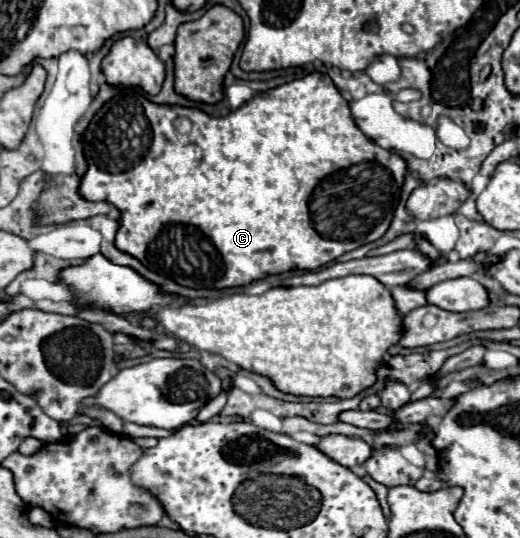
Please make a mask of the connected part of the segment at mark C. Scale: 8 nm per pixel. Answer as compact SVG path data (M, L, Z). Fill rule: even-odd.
M313 72L301 80L293 80L275 90L257 94L253 100L243 104L239 110L233 110L225 118L211 118L197 108L157 106L149 102L141 92L133 88L121 88L117 92L117 98L111 104L105 104L105 108L101 108L101 112L97 112L97 116L91 120L83 136L83 144L85 144L85 158L89 162L89 170L83 176L83 184L79 186L79 192L85 200L95 200L95 202L103 200L113 204L121 212L115 246L121 252L135 256L145 268L165 278L171 278L173 282L187 288L225 290L225 288L247 286L253 280L261 280L261 278L291 272L291 270L317 270L361 244L379 240L391 226L395 208L401 198L405 174L407 174L407 162L401 156L383 150L373 140L367 140L367 136L357 128L355 120L351 118L349 102L341 96L333 80L321 72Z

